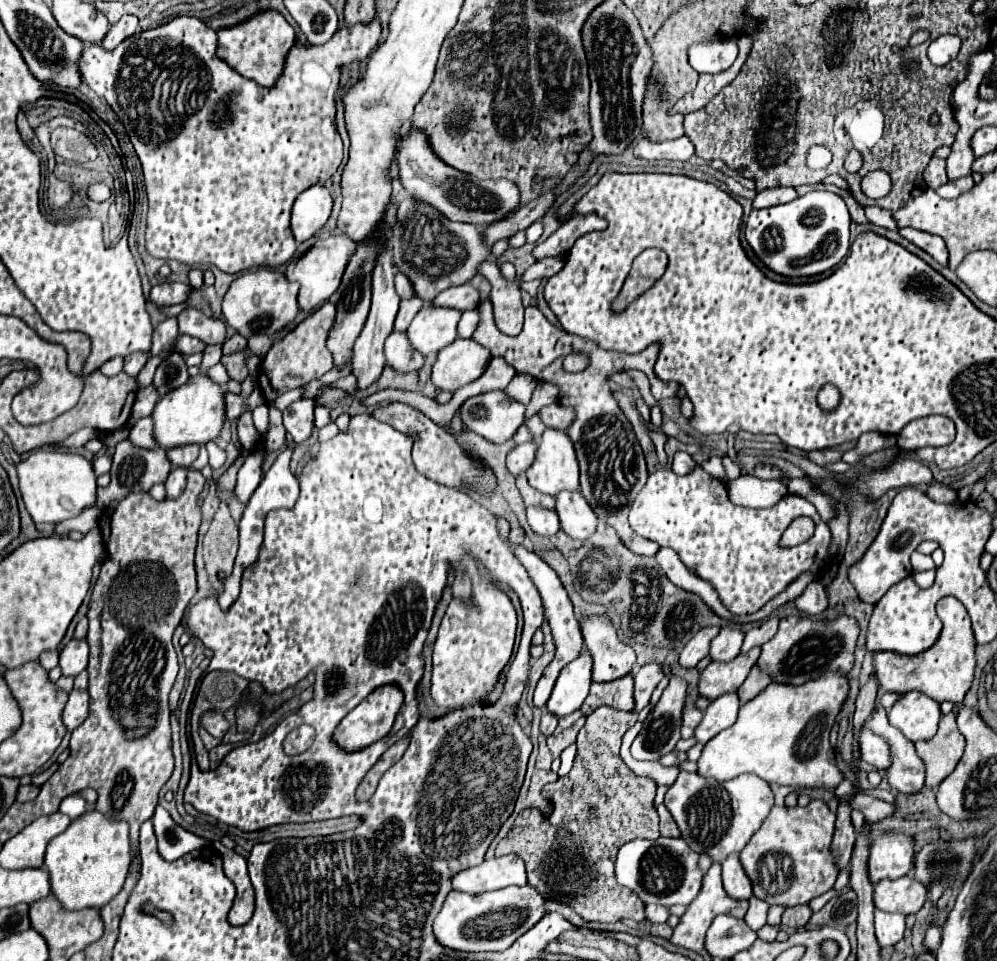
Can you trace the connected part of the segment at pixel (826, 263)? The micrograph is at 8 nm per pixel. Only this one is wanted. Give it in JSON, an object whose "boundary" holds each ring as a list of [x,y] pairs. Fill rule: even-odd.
{"boundary":[[[811,191],[791,203],[753,209],[745,223],[745,239],[767,269],[777,275],[801,279],[829,271],[849,249],[849,211],[845,201],[829,191]]]}

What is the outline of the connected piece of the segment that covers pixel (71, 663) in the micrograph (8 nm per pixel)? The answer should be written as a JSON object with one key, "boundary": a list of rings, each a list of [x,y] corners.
{"boundary":[[[71,639],[65,649],[59,653],[59,665],[63,669],[63,675],[75,677],[83,669],[87,669],[87,657],[89,657],[89,645],[85,639]]]}

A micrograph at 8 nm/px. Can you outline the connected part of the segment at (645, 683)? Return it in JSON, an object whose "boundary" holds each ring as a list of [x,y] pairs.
{"boundary":[[[645,663],[635,673],[635,713],[639,713],[649,703],[655,687],[663,677],[661,663]]]}

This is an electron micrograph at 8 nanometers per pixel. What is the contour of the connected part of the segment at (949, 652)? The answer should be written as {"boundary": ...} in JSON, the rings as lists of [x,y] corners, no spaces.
{"boundary":[[[943,597],[943,601],[939,601],[937,615],[943,621],[943,633],[939,641],[931,649],[927,649],[927,653],[921,653],[919,657],[899,657],[897,653],[873,653],[873,667],[881,691],[907,693],[917,689],[927,693],[927,697],[933,697],[937,703],[941,703],[941,699],[951,699],[953,703],[963,701],[973,683],[977,665],[971,619],[963,603],[955,601],[953,597]]]}

